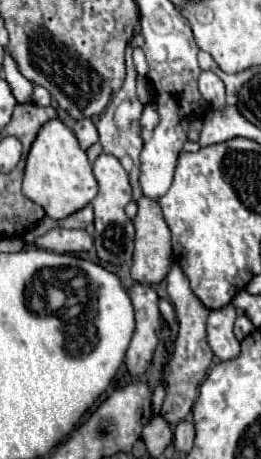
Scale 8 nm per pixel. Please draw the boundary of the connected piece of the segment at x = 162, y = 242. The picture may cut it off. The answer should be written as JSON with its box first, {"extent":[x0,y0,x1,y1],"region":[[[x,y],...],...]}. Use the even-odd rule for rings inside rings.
{"extent":[132,197,174,285],"region":[[[140,197],[138,201],[138,215],[134,217],[134,227],[136,227],[136,245],[134,245],[134,259],[132,259],[132,279],[142,283],[142,285],[156,285],[162,279],[166,279],[174,255],[170,247],[170,229],[162,217],[160,205],[154,199]]]}

